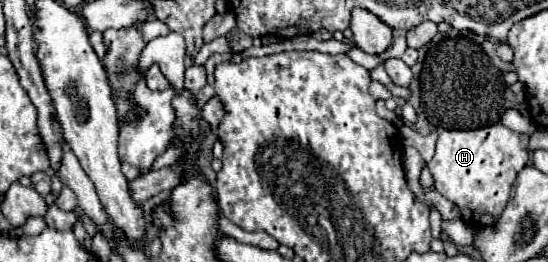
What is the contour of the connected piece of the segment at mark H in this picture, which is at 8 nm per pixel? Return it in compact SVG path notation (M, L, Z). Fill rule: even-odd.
M497 123L473 131L443 129L437 139L437 151L427 167L433 175L435 191L459 207L461 219L469 227L481 229L493 227L497 223L509 201L511 185L527 161L529 137L513 133L505 125Z

